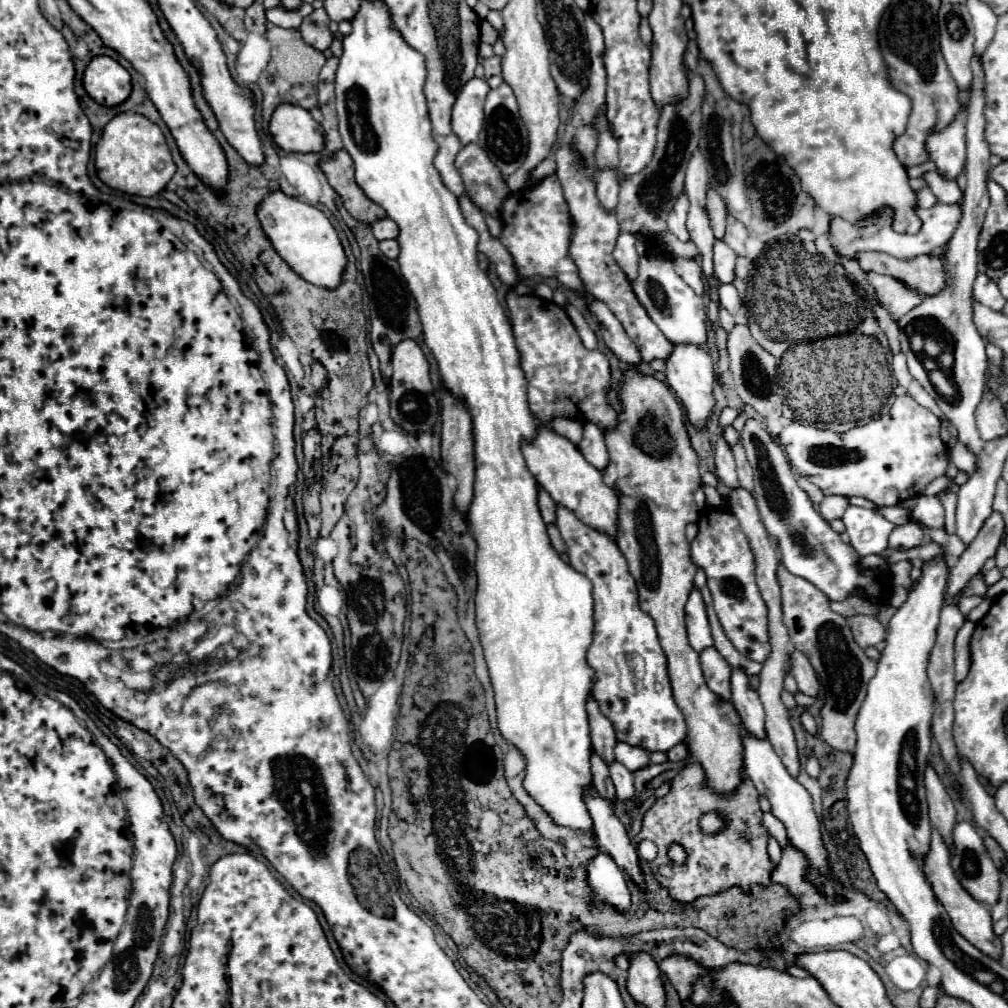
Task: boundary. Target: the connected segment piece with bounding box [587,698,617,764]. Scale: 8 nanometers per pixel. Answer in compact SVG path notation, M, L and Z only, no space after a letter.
M589 698L589 702L587 702L587 714L589 714L593 750L595 750L595 754L599 754L603 758L605 764L611 764L615 760L613 748L617 744L613 724L601 714L601 710L593 698Z

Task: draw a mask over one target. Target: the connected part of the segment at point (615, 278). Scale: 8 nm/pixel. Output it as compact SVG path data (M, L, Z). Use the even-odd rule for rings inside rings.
M567 144L561 150L557 150L555 160L557 160L557 178L563 186L565 200L569 204L569 212L573 218L573 236L571 236L569 252L571 252L573 262L577 264L579 278L583 280L585 290L595 300L605 302L607 308L617 316L617 320L625 328L627 336L637 344L645 362L655 360L655 358L667 360L673 352L671 342L667 342L667 338L663 338L663 334L655 326L655 322L651 322L651 318L647 316L647 312L643 310L639 300L635 298L631 282L627 280L623 270L619 270L617 262L611 256L617 236L619 236L619 224L615 222L615 214L607 214L603 210L603 206L599 206L599 200L595 194L595 168L583 166L579 162L579 156L571 148L573 146Z

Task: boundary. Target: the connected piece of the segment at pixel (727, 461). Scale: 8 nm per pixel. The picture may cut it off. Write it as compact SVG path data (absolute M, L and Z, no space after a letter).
M721 438L721 440L717 442L715 468L717 468L717 478L719 478L729 490L739 488L739 478L737 478L737 470L735 470L735 458L733 458L731 448L727 446L725 438Z

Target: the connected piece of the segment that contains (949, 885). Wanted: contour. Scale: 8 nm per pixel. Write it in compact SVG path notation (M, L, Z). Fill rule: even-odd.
M933 830L933 836L931 836L931 850L925 858L925 870L927 870L927 880L931 882L933 890L935 890L935 896L939 898L939 902L943 902L947 914L951 916L951 922L955 926L955 930L965 938L969 940L975 948L979 948L983 954L987 954L989 958L993 960L1001 960L1001 938L993 932L993 924L991 924L991 914L989 910L981 904L981 902L975 902L975 898L971 898L957 882L953 870L951 870L951 864L949 864L949 858L951 858L951 852L949 852L949 846L945 844L943 836Z

